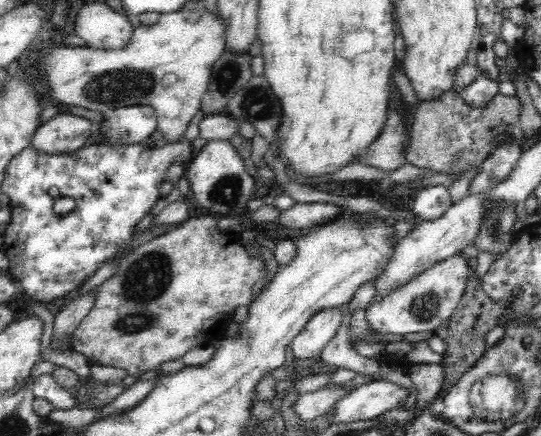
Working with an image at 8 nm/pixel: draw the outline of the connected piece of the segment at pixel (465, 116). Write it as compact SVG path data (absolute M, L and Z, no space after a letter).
M448 90L441 98L422 102L414 110L412 120L409 122L410 144L406 146L406 161L418 168L427 168L436 173L446 172L460 176L473 167L481 166L489 157L492 149L500 144L501 135L496 134L493 128L505 124L518 125L519 114L520 100L516 96L511 98L496 94L494 99L484 108L470 108L460 97L460 91Z

